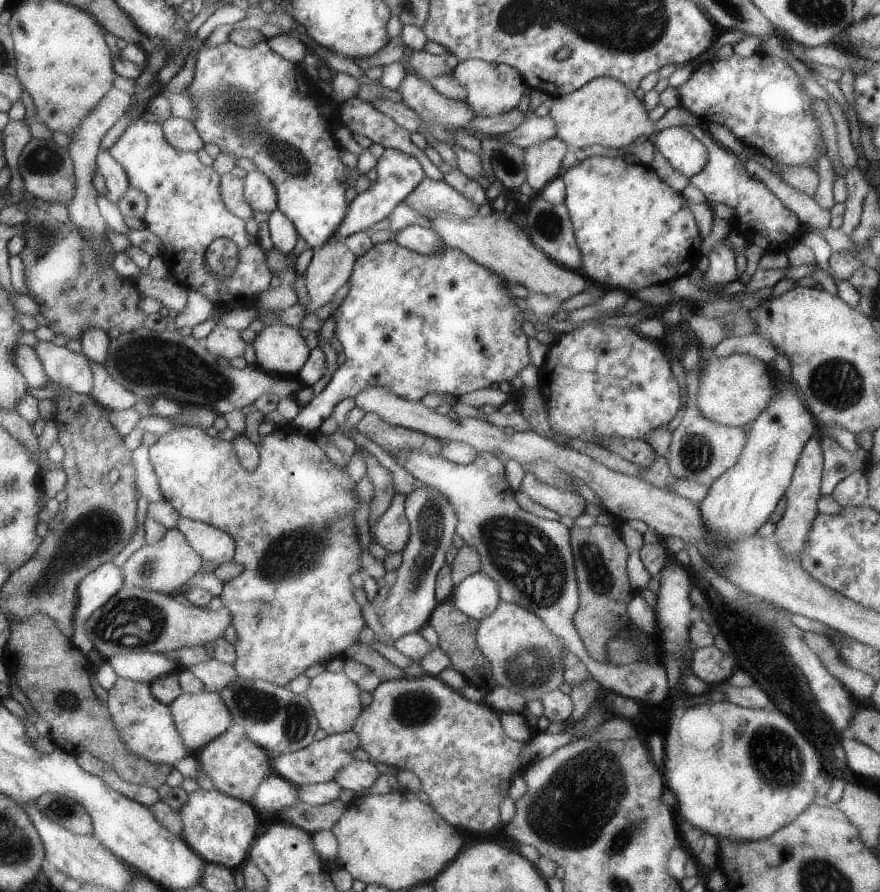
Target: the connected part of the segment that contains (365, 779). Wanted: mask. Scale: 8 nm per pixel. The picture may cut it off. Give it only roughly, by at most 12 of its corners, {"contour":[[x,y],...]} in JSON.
{"contour":[[354,759],[333,781],[341,789],[361,793],[379,775],[371,761]]}

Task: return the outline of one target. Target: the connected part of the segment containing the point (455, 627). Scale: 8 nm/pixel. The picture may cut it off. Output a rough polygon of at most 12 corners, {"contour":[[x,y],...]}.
{"contour":[[452,601],[439,602],[428,624],[437,647],[470,685],[497,687],[479,676],[487,662],[476,644],[479,621]]}

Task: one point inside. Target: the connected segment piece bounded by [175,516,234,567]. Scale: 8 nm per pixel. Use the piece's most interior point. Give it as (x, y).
(212, 545)

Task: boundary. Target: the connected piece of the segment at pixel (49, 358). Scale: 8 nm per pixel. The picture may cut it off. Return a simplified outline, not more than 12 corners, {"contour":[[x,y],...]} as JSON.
{"contour":[[42,341],[32,350],[49,381],[90,394],[91,366],[76,354]]}

